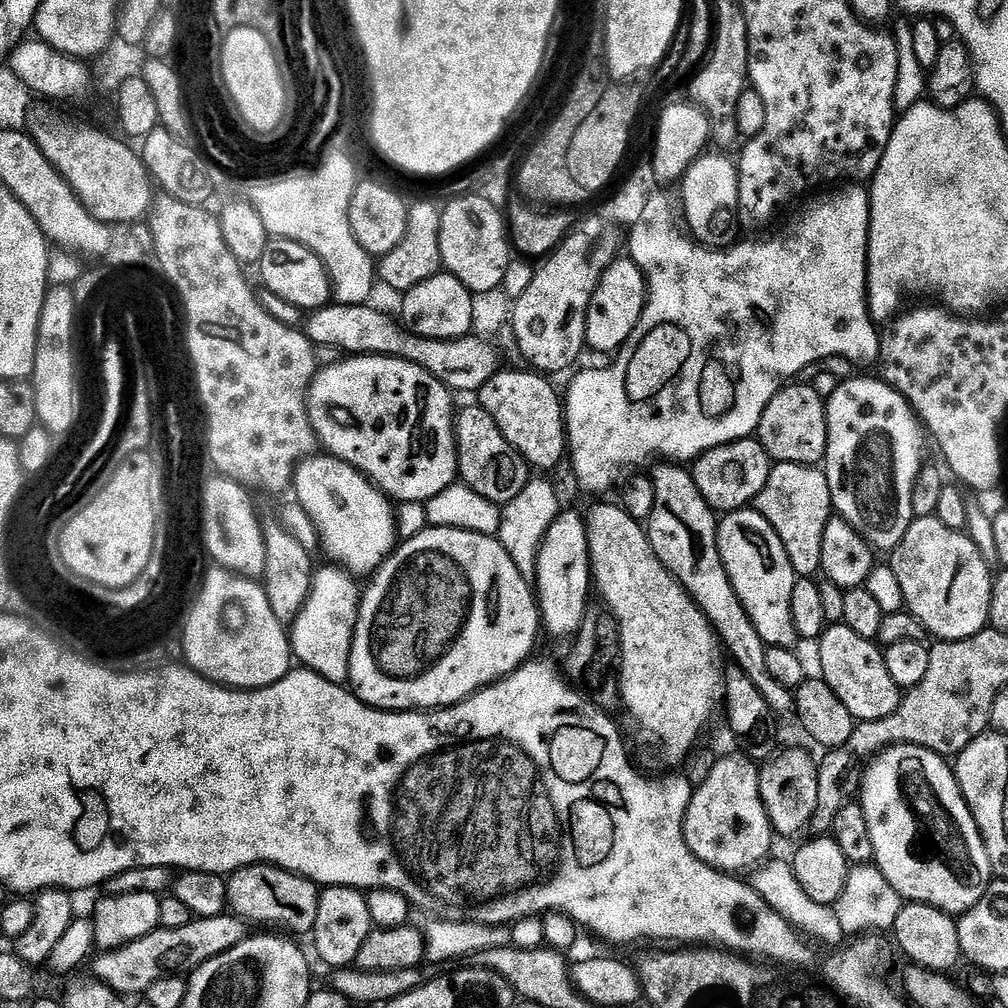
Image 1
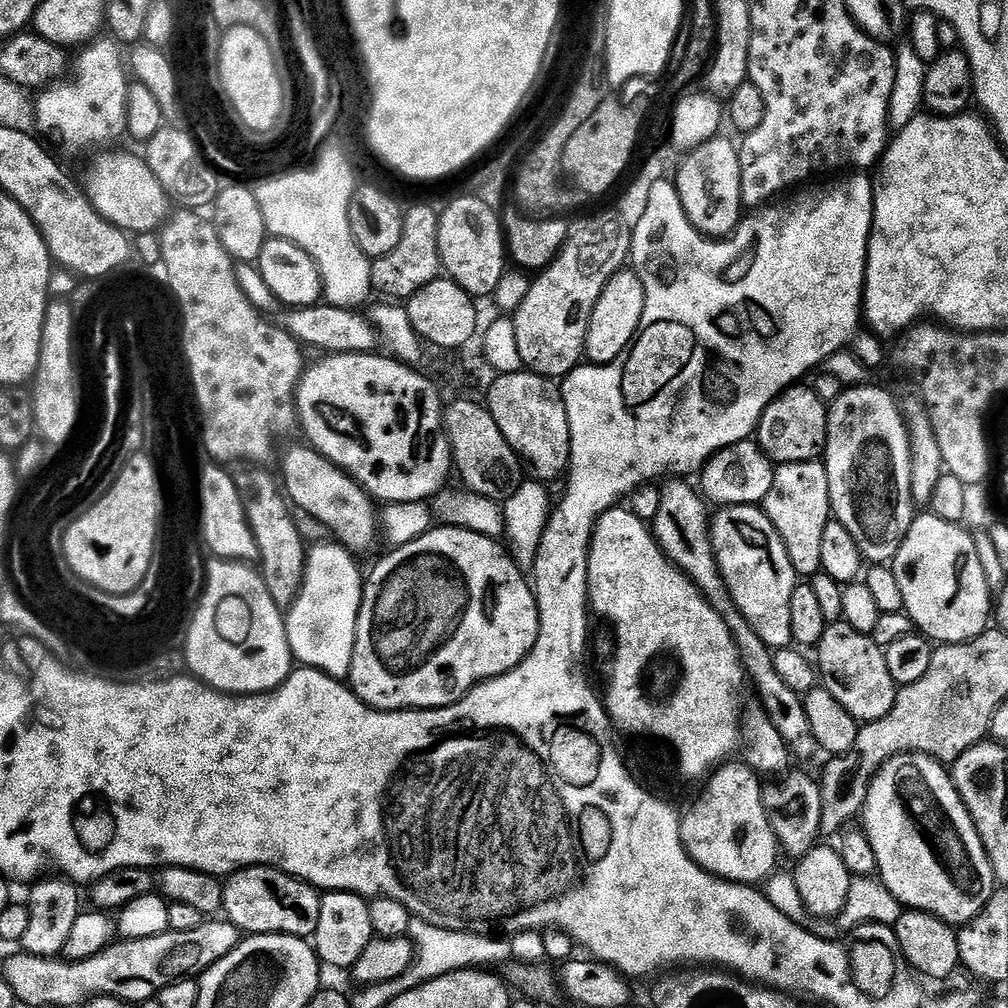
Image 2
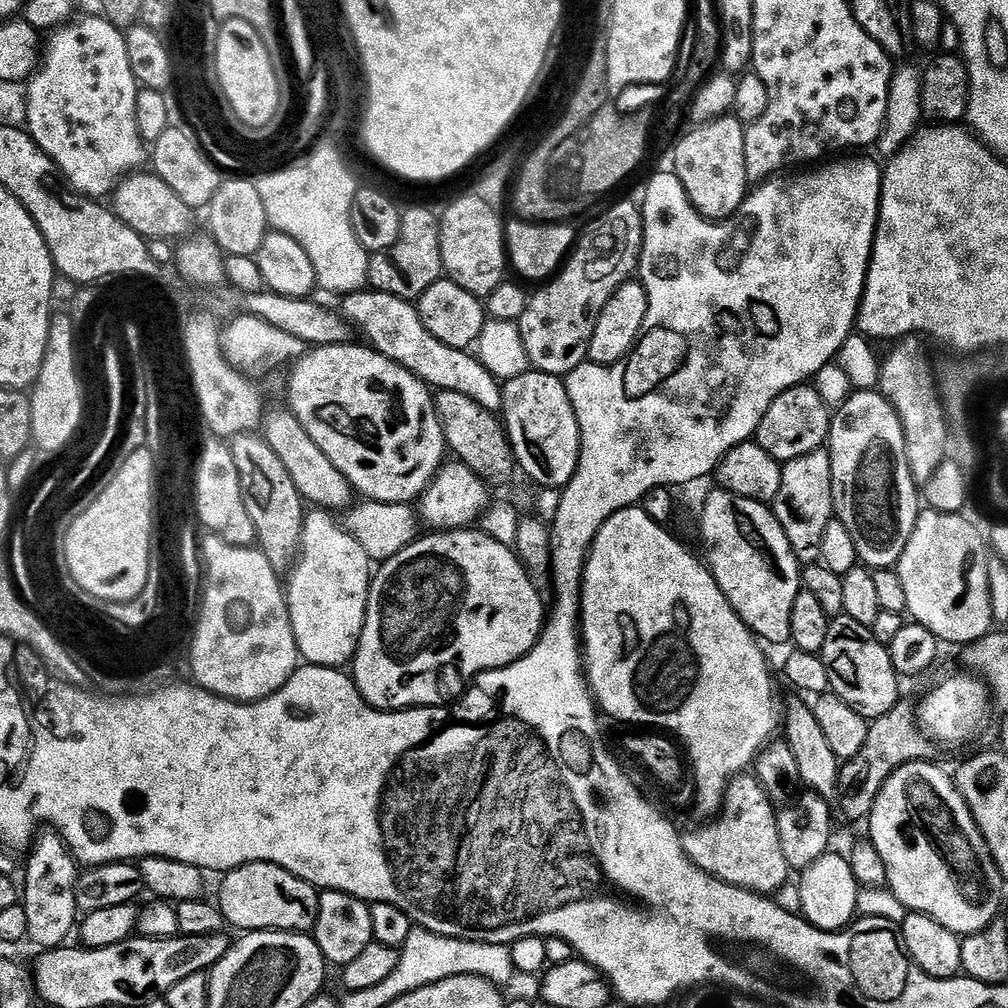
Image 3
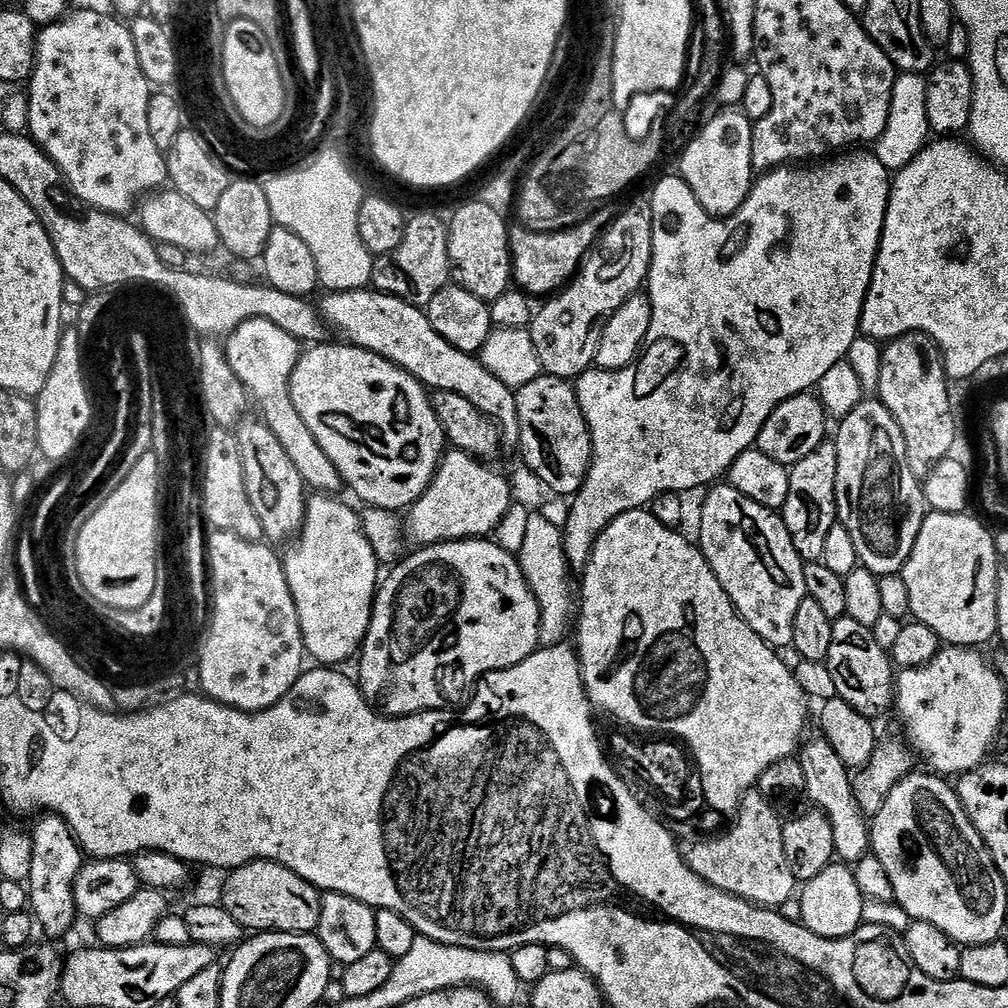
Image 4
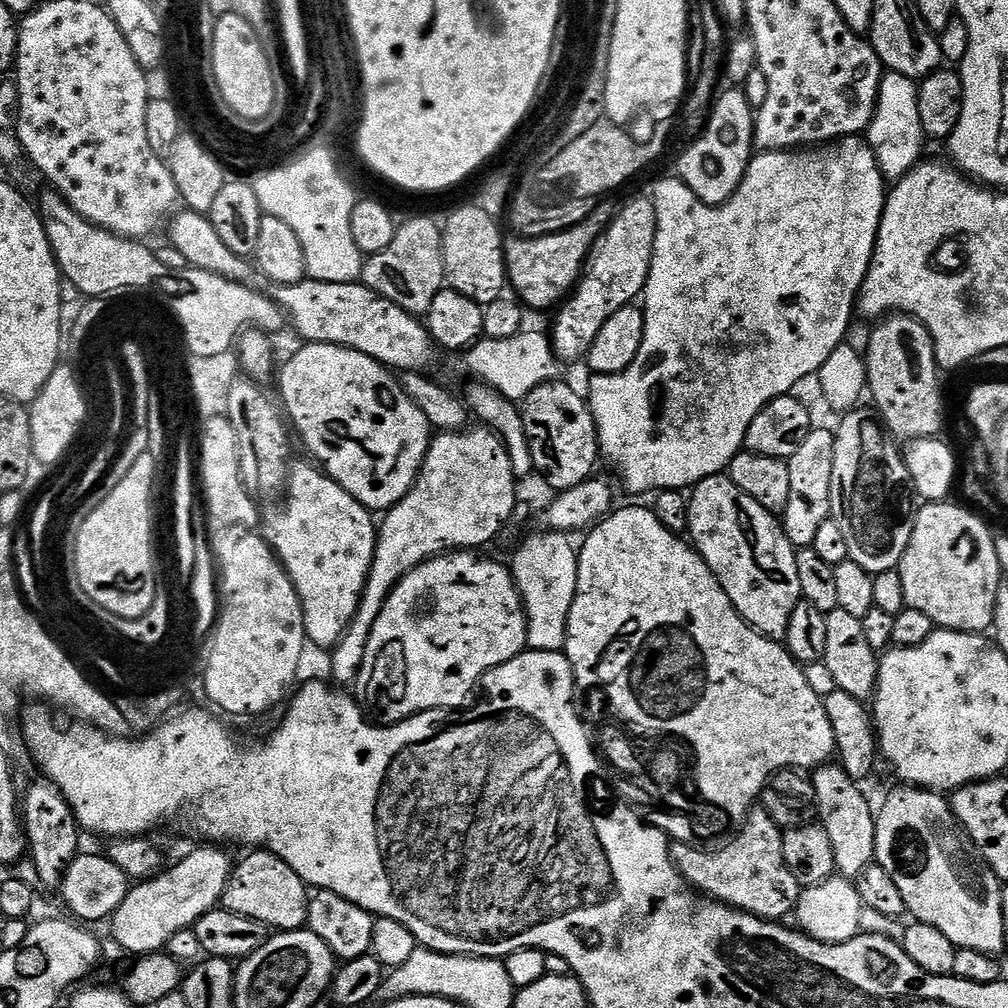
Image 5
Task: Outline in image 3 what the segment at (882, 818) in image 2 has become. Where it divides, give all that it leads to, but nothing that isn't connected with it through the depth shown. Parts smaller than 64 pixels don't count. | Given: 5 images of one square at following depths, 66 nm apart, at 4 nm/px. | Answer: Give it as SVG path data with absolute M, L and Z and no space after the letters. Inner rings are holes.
M927 760L910 761L894 770L885 780L876 801L872 814L866 821L867 835L872 844L882 854L882 862L886 862L888 875L887 887L902 902L909 913L920 912L924 916L934 918L946 930L955 932L957 936L978 935L986 931L1001 915L1002 908L994 908L993 912L976 912L976 908L966 906L966 902L958 896L954 884L950 880L958 880L954 870L934 848L934 842L928 830L922 824L922 818L914 816L912 808L954 808L956 818L964 830L976 840L976 846L982 846L984 840L980 827L976 825L968 804L956 788L955 779L948 776L935 762Z

